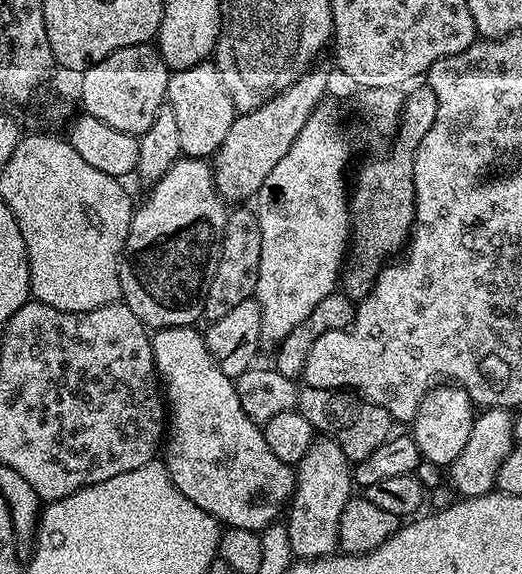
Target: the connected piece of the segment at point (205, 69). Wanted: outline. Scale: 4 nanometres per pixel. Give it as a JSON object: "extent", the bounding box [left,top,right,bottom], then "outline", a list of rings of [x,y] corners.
{"extent":[166,63,236,160],"outline":[[[197,63],[183,71],[173,72],[168,81],[166,97],[172,113],[176,113],[183,156],[209,160],[220,149],[224,137],[228,137],[228,129],[232,129],[236,118],[234,102],[217,63]]]}

